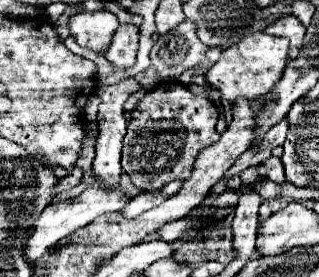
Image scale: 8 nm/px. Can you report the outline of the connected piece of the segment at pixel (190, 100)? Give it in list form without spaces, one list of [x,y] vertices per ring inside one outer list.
[[[178,81],[146,93],[132,111],[144,111],[144,115],[146,111],[154,111],[154,119],[128,121],[122,147],[122,171],[130,175],[132,183],[142,191],[156,191],[174,179],[188,179],[198,151],[220,139],[216,133],[218,109],[210,95],[206,91],[192,93]]]

